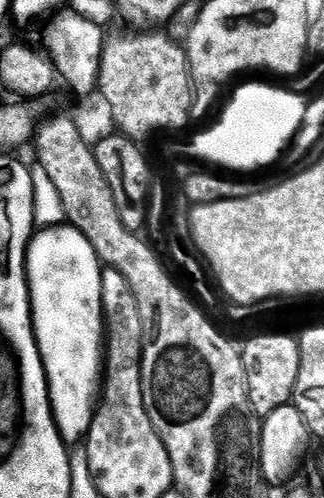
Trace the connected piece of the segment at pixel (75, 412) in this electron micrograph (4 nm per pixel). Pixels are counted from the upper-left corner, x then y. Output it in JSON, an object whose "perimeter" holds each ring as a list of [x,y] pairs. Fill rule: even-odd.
{"perimeter":[[[56,226],[36,231],[31,237],[30,244],[27,245],[27,284],[31,287],[31,321],[35,326],[35,341],[39,343],[39,353],[45,366],[47,375],[47,389],[51,395],[51,410],[55,413],[55,424],[59,427],[64,441],[71,440],[82,441],[91,429],[91,419],[95,417],[97,401],[101,396],[101,377],[105,372],[105,321],[103,318],[103,291],[101,290],[101,278],[103,277],[103,268],[101,261],[93,250],[89,238],[81,234],[75,228],[70,226]]]}

